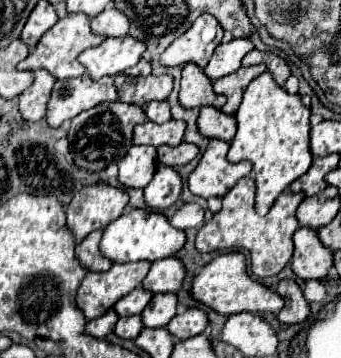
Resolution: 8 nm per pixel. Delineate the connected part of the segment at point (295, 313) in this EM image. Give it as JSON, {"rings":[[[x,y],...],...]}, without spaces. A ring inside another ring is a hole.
{"rings":[[[283,279],[277,287],[275,293],[283,297],[285,307],[277,313],[277,319],[285,325],[297,325],[303,323],[309,317],[309,303],[303,297],[303,291],[293,279]]]}

